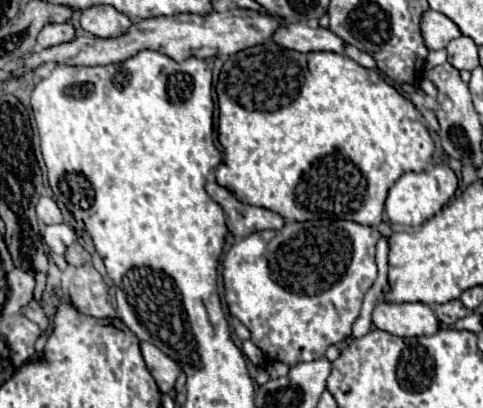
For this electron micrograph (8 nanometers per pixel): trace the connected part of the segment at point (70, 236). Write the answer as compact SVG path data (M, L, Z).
M59 223L59 225L47 225L43 231L43 239L53 253L63 255L65 249L77 239L77 235L75 235L75 229Z

